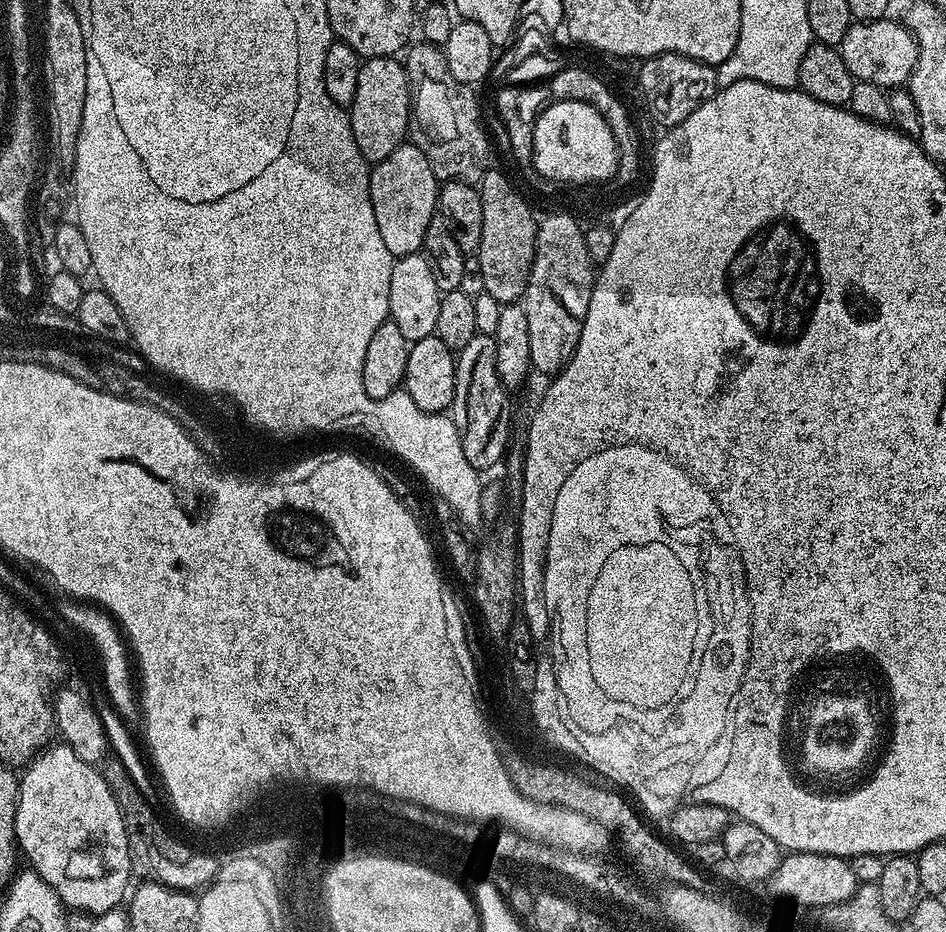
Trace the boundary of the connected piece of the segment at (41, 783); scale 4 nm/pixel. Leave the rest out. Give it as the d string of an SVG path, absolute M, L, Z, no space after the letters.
M56 742L51 746L45 747L36 753L31 760L27 761L28 768L23 773L19 773L19 792L17 794L17 812L16 812L16 843L19 851L29 860L31 871L37 872L50 887L59 894L60 899L64 901L69 909L77 908L80 912L92 912L91 914L99 914L109 912L112 908L120 908L125 903L126 897L130 892L130 884L128 888L128 879L133 879L131 866L131 858L128 853L127 842L121 827L124 825L124 819L120 813L118 802L114 798L114 794L108 788L107 782L104 781L101 769L99 767L82 762L82 758L78 758L78 754L74 754L74 750L69 744Z

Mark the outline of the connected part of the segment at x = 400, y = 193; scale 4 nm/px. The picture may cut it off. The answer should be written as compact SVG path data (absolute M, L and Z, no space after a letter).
M405 142L370 169L370 202L387 249L393 258L417 255L424 246L426 226L438 214L438 181L426 154L418 145Z

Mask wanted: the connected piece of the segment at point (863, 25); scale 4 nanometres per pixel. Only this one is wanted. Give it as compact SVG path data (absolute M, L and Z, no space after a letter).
M893 18L854 22L846 30L846 38L838 46L846 70L850 70L853 80L870 82L885 90L899 89L912 79L912 71L920 57L920 47L912 36L912 31Z

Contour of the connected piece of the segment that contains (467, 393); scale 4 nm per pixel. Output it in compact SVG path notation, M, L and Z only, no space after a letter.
M477 335L466 342L464 348L459 349L456 356L456 399L450 409L452 420L462 442L462 450L466 454L466 462L478 470L492 468L501 463L506 446L506 434L496 432L496 423L500 416L505 415L504 395L506 389L498 378L496 359L492 336Z

